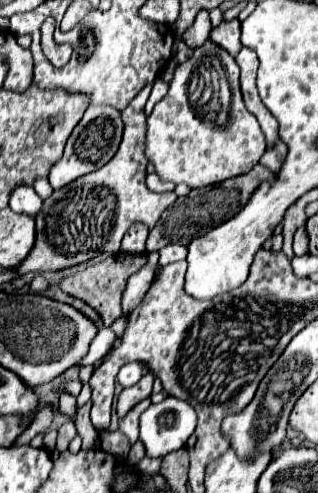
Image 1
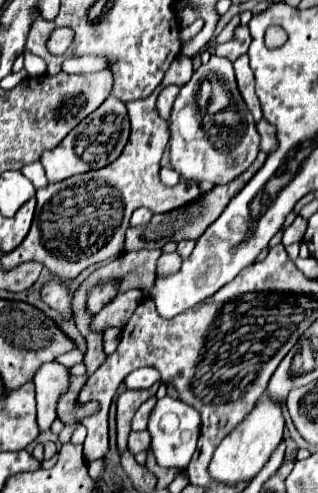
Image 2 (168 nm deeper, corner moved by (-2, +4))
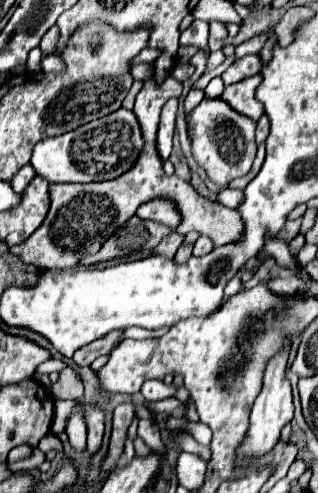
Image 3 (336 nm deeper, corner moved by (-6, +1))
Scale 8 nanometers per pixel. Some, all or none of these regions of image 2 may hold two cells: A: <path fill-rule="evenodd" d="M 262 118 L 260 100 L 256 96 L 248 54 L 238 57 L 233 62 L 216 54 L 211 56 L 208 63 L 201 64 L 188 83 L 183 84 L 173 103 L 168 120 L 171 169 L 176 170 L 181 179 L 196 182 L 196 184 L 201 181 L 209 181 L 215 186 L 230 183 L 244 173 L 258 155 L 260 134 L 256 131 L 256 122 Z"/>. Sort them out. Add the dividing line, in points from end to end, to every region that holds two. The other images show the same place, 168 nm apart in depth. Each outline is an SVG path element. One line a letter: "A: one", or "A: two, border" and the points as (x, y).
A: two, border (233, 62), (232, 67), (236, 91), (255, 122)

